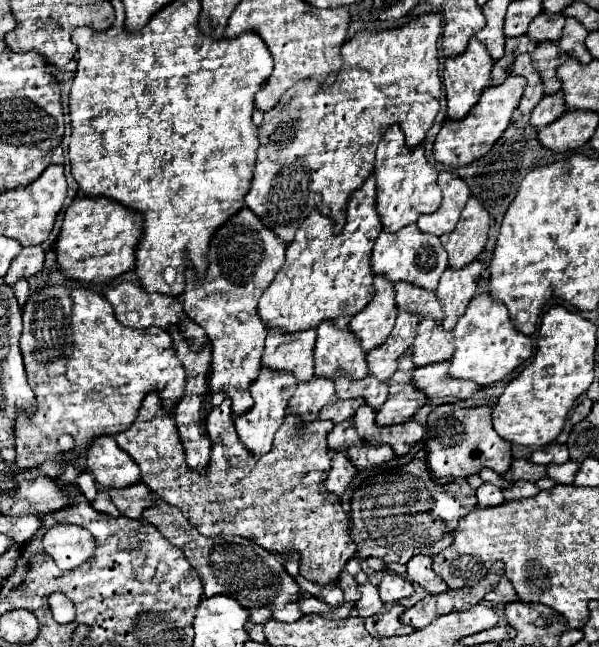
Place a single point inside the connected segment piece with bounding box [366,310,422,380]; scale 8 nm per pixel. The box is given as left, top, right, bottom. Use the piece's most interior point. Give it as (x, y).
(382, 360)

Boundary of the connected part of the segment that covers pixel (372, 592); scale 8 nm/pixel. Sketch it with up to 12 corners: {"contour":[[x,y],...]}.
{"contour":[[370,582],[358,586],[362,598],[356,610],[362,618],[384,608],[378,588]]}

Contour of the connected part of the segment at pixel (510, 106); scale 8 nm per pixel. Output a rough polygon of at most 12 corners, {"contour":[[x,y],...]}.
{"contour":[[526,80],[484,88],[446,120],[434,158],[456,168],[484,156],[512,122]]}

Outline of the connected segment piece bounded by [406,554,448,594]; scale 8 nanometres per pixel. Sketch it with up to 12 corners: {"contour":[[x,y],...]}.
{"contour":[[412,556],[406,578],[430,594],[446,592],[430,556]]}

